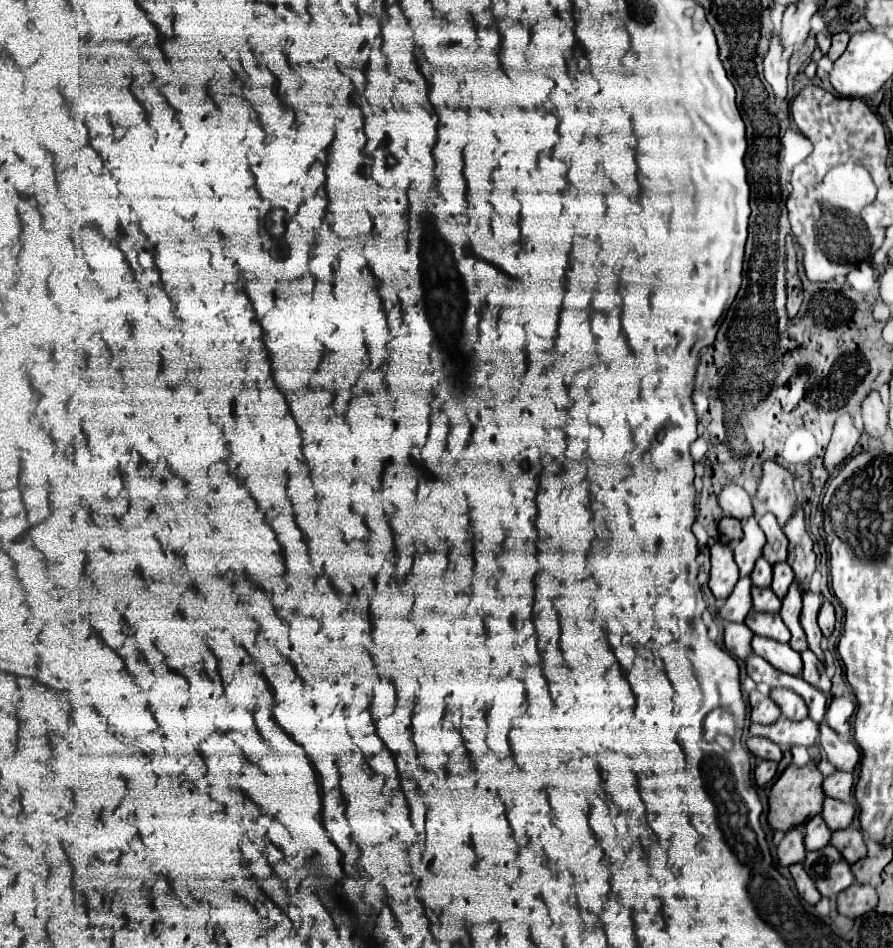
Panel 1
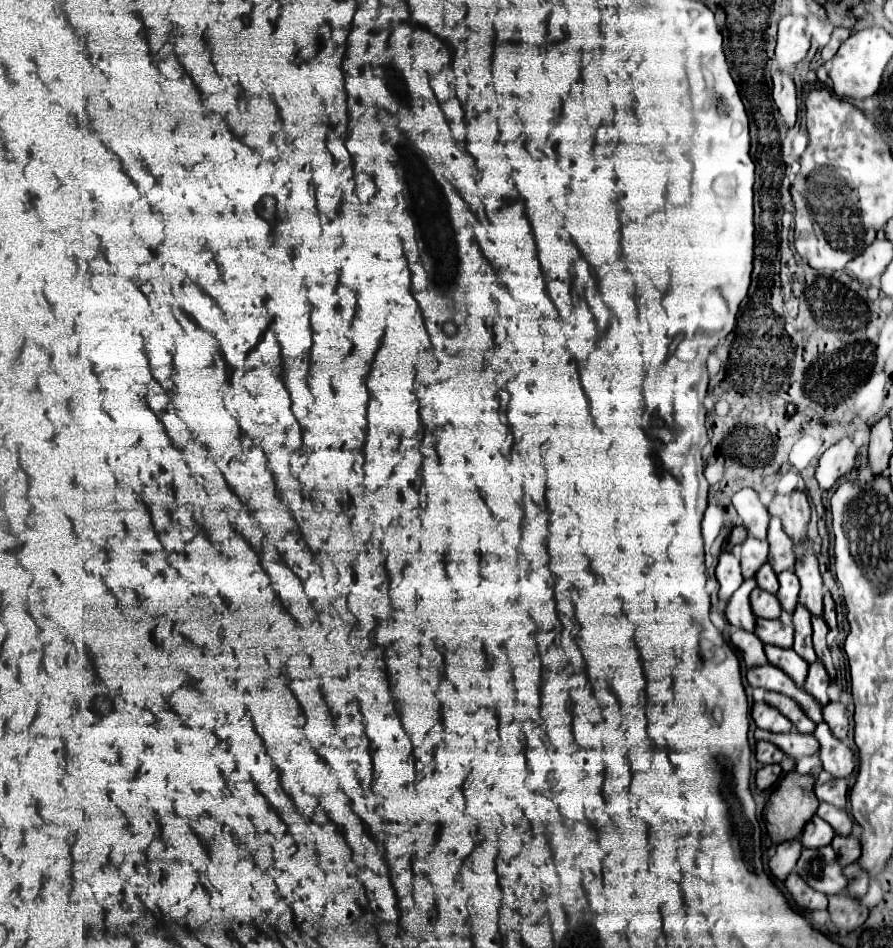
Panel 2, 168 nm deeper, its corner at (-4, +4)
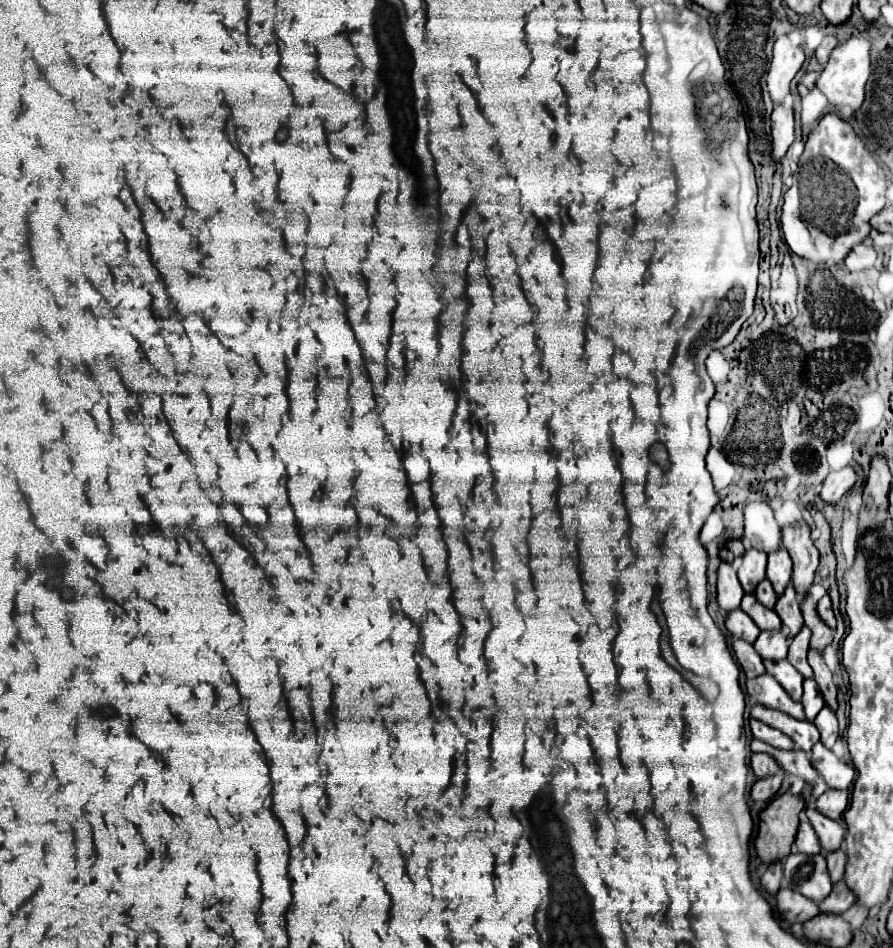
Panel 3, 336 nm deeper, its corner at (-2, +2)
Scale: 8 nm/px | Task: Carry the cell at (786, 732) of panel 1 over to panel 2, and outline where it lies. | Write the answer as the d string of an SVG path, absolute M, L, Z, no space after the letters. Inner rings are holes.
M755 729L755 739L757 741L769 741L773 745L777 745L787 757L791 757L793 761L799 761L803 757L815 755L819 751L819 743L813 735L803 735L797 729L789 731L789 733L771 733L771 731L763 731L763 729Z

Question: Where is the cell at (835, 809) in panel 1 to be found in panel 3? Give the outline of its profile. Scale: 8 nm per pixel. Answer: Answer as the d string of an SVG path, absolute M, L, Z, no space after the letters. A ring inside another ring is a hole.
M807 809L805 811L819 841L821 841L821 849L825 849L827 853L829 851L835 851L843 845L843 837L845 837L845 831L843 831L843 825L839 821L833 821L825 815L821 815L817 809Z

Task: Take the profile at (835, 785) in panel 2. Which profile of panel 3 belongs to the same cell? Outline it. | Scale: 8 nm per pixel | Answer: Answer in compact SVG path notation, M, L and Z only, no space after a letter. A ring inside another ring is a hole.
M827 789L815 803L815 807L819 809L819 813L841 821L843 811L847 809L847 801L849 801L849 793L841 791L841 789Z

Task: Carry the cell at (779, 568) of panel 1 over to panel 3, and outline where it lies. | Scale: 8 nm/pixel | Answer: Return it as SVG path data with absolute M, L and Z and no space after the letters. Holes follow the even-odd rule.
M787 585L785 593L777 599L775 611L781 617L783 625L789 629L789 639L795 637L795 633L799 633L799 629L803 627L803 617L799 609L799 597L793 585Z

